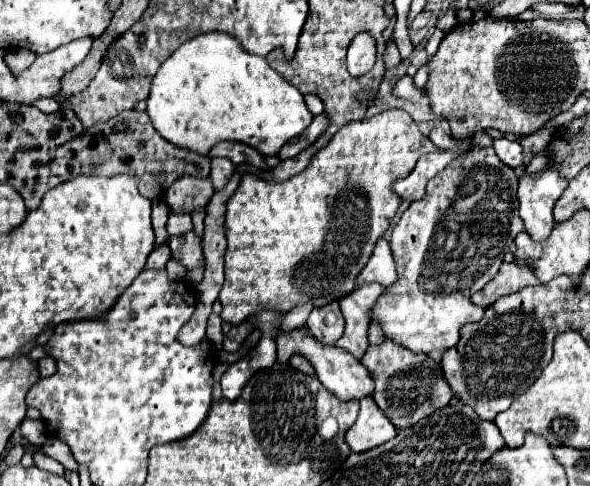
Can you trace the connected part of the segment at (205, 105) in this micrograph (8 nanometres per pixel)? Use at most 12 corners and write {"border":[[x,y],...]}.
{"border":[[201,34],[161,64],[153,128],[203,156],[263,156],[313,120],[237,38]]}

